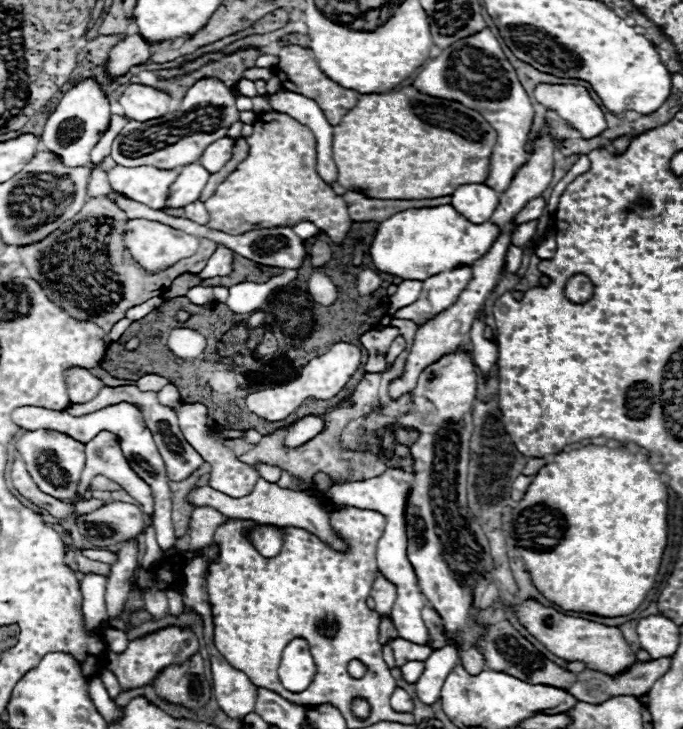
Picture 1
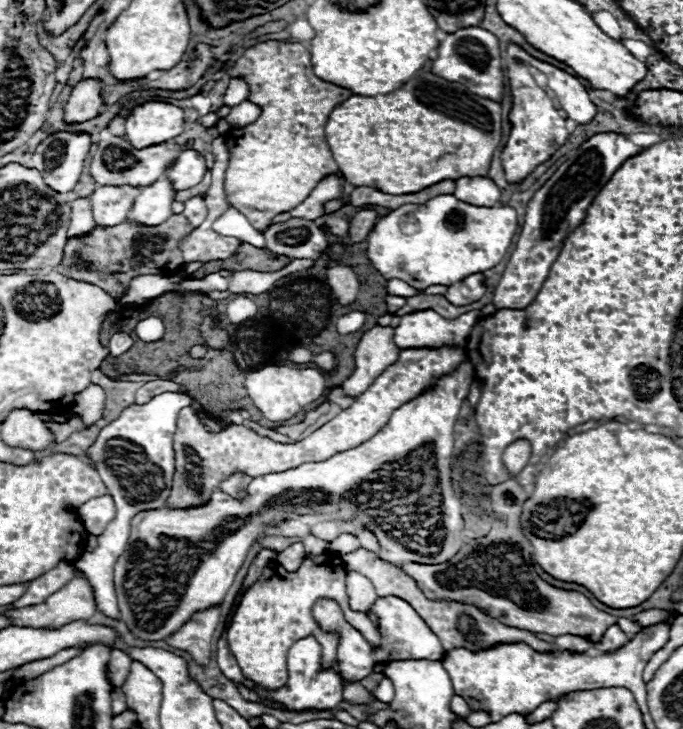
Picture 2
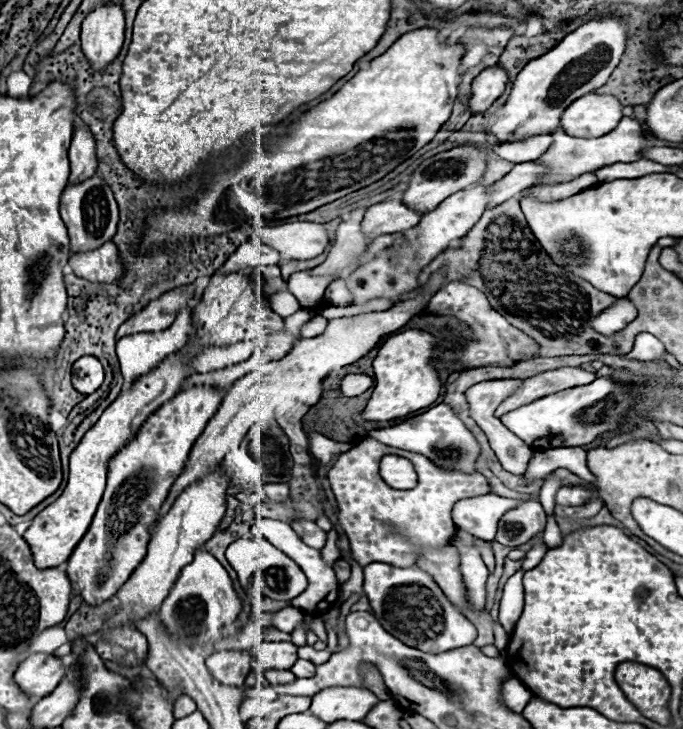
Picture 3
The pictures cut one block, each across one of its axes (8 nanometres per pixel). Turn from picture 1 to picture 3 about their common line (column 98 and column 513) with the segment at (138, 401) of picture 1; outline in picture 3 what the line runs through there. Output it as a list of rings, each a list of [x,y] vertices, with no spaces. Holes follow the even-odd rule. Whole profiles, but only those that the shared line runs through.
[[[570,366],[536,374],[532,378],[526,378],[522,382],[522,386],[498,406],[496,416],[500,418],[502,414],[506,414],[514,408],[520,408],[526,402],[534,402],[536,398],[544,398],[544,394],[556,394],[560,390],[584,386],[588,382],[594,382],[594,378],[596,378],[596,374],[592,374],[584,368],[570,368]]]

